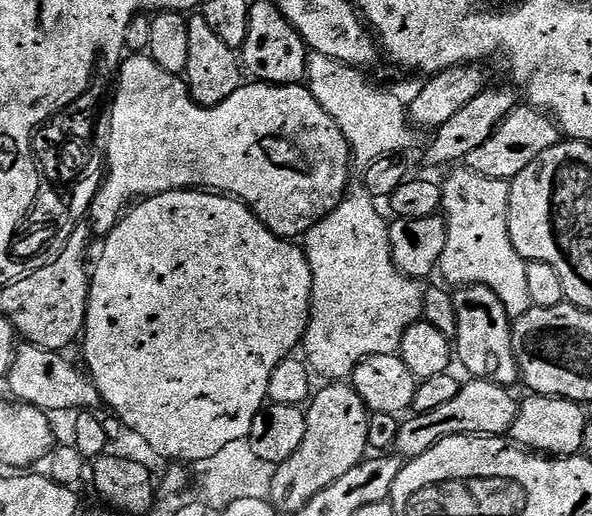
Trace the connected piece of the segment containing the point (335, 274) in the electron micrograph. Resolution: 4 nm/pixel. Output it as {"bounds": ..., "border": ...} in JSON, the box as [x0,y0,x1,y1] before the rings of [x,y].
{"bounds":[303,186,426,382],"border":[[[364,186],[350,187],[339,206],[335,206],[327,218],[312,224],[303,237],[305,256],[313,275],[313,304],[309,308],[303,356],[310,369],[318,377],[326,376],[324,379],[329,382],[348,381],[354,368],[367,358],[400,353],[403,335],[423,316],[426,289],[420,281],[403,275],[395,266],[390,246],[390,223],[373,204],[376,204],[374,197]]]}

